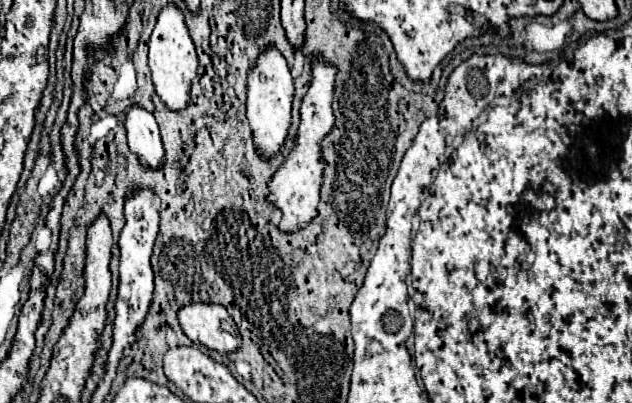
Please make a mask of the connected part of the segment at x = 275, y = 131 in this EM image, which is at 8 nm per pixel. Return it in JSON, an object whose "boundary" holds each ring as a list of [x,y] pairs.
{"boundary":[[[267,44],[255,66],[249,70],[247,80],[247,118],[253,130],[253,142],[265,156],[273,156],[281,150],[289,124],[291,124],[291,100],[293,100],[293,78],[287,68],[287,60],[273,46]]]}

